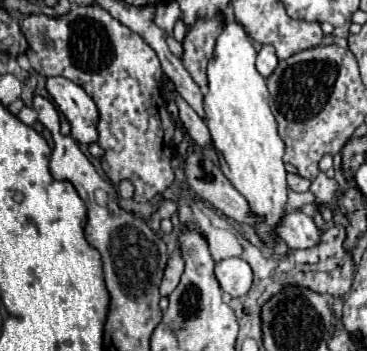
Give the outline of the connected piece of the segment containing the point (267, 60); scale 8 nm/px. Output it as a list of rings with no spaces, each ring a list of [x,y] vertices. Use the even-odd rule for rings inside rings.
[[[263,45],[263,49],[259,51],[257,55],[257,71],[263,75],[263,77],[269,77],[277,67],[277,55],[275,55],[275,49],[271,45]]]

